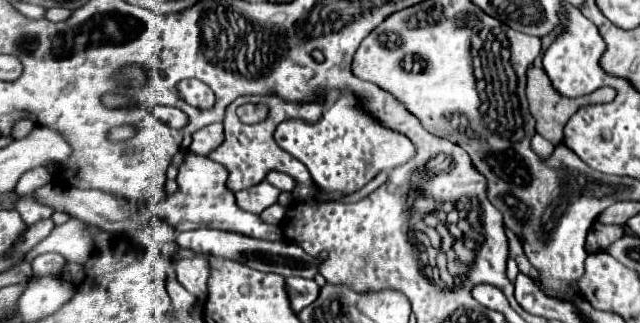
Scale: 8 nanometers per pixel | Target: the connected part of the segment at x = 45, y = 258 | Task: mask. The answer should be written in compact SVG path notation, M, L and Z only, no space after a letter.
M43 253L33 263L33 275L53 275L61 273L65 259L59 253Z

